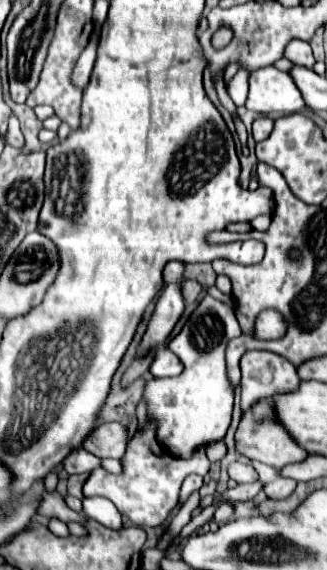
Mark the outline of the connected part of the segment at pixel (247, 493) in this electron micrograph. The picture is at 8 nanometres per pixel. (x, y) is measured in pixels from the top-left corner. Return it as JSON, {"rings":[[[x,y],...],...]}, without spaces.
{"rings":[[[255,481],[255,483],[249,483],[249,485],[237,485],[235,489],[227,489],[221,499],[231,499],[231,501],[251,501],[255,499],[255,495],[259,493],[259,489],[263,487],[263,483]]]}

